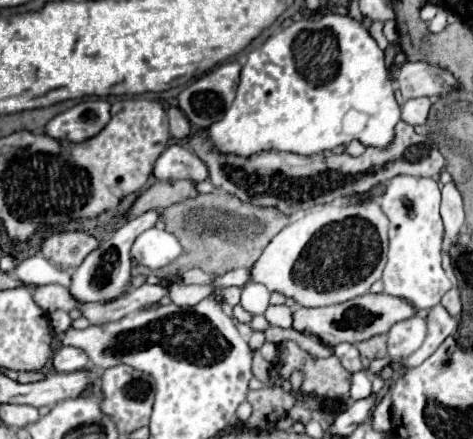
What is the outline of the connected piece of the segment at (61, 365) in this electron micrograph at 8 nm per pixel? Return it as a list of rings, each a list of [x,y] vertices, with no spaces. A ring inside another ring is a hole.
[[[63,347],[53,353],[53,367],[61,373],[79,371],[89,365],[89,357],[77,347]]]

